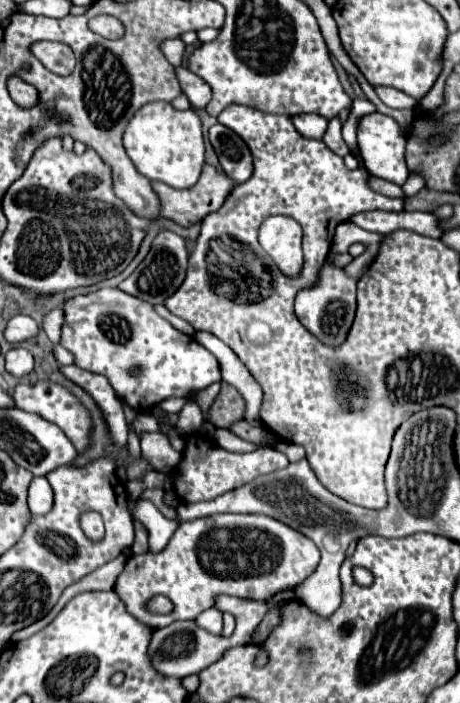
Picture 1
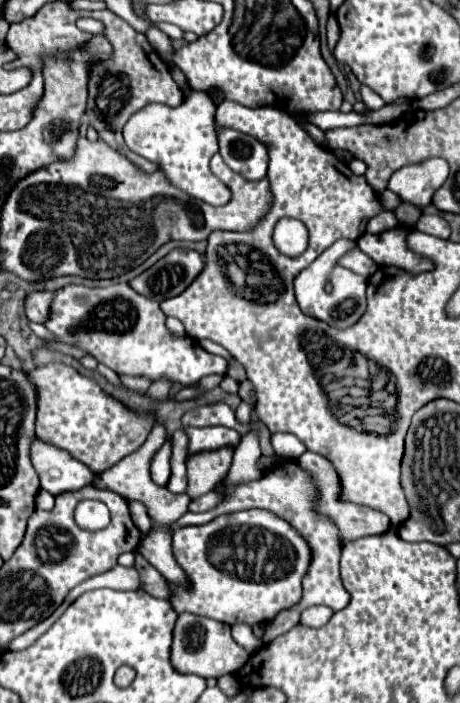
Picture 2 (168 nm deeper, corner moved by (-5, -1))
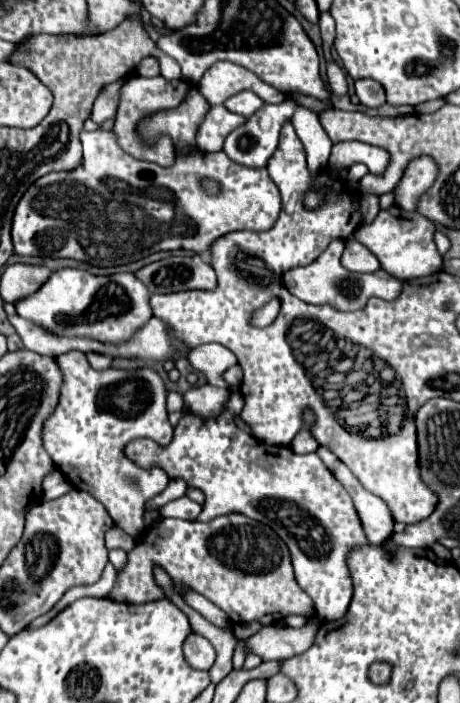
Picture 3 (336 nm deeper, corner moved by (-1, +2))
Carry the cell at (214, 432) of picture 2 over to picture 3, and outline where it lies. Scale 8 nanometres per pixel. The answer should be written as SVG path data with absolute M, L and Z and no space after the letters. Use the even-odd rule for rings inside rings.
M232 391L218 417L202 419L200 415L194 413L182 415L178 425L174 427L174 439L170 441L170 445L162 447L156 445L152 439L136 439L126 445L124 453L130 461L134 461L142 469L160 467L166 471L170 479L178 477L184 479L188 487L200 489L206 495L206 503L198 521L212 521L214 517L220 515L242 513L250 519L270 525L278 533L278 537L288 545L296 581L302 587L302 591L306 591L312 597L318 619L336 621L344 617L352 601L352 577L348 569L348 555L352 547L368 545L354 503L346 493L346 489L342 487L342 483L330 473L330 469L320 461L316 453L298 455L290 447L274 447L260 443L244 429L238 429L236 417L240 415L242 407L244 407L242 393Z

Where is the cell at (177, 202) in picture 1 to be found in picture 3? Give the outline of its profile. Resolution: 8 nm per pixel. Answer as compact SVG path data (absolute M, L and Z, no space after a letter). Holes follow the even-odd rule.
M82 131L80 133L80 141L84 147L84 159L82 163L72 169L72 171L60 171L60 173L50 173L40 177L32 187L28 187L28 191L24 193L24 197L20 199L16 213L14 213L14 223L12 223L12 241L14 241L14 253L18 255L46 255L46 257L66 257L66 259L76 259L76 261L86 261L86 263L94 263L98 267L108 267L108 265L126 265L138 259L144 259L146 255L158 253L158 251L174 251L174 249L186 249L186 251L194 251L194 253L202 253L206 249L212 247L212 243L232 231L268 231L280 213L280 193L274 185L274 181L270 181L268 171L262 169L248 169L242 167L238 163L234 163L232 159L228 159L224 155L224 151L218 153L204 153L204 151L176 151L176 159L174 165L170 167L160 167L156 163L148 163L148 161L138 161L132 155L124 153L124 149L118 145L114 131ZM204 179L212 179L218 181L220 191L218 193L208 193L202 187Z

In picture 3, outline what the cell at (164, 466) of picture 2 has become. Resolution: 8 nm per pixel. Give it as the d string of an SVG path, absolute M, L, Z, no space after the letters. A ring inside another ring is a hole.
M80 351L60 355L58 365L64 373L64 383L60 403L44 425L44 447L74 489L88 491L106 507L120 529L136 537L144 530L144 503L162 493L170 479L158 467L140 469L128 461L124 447L138 437L150 437L160 445L172 441L164 381L154 369L94 371Z

